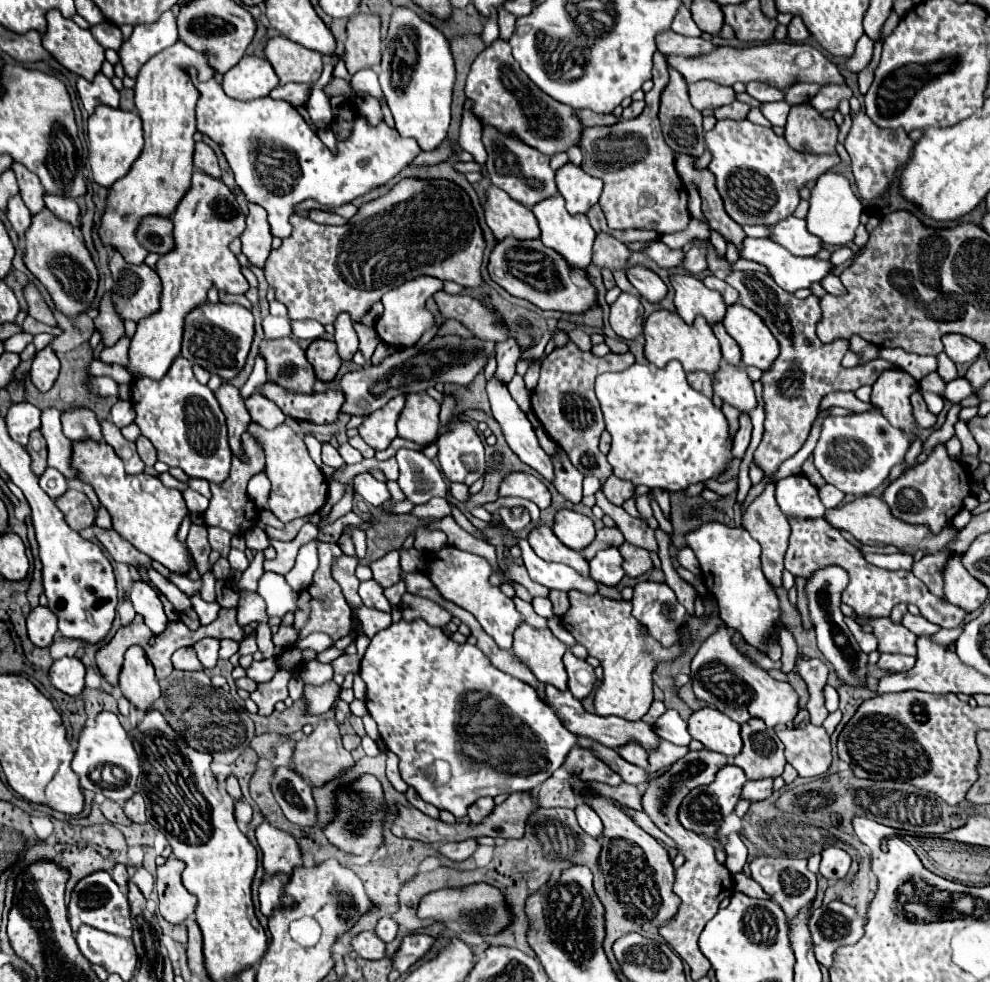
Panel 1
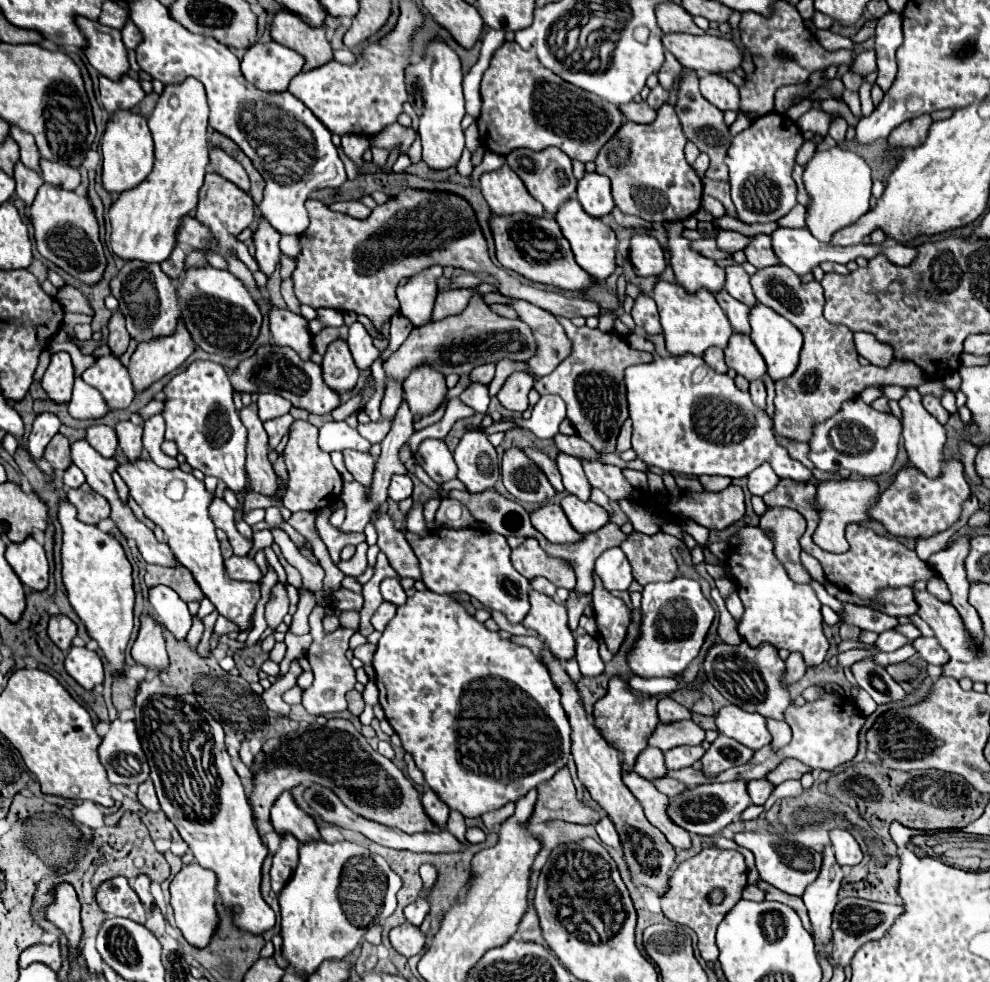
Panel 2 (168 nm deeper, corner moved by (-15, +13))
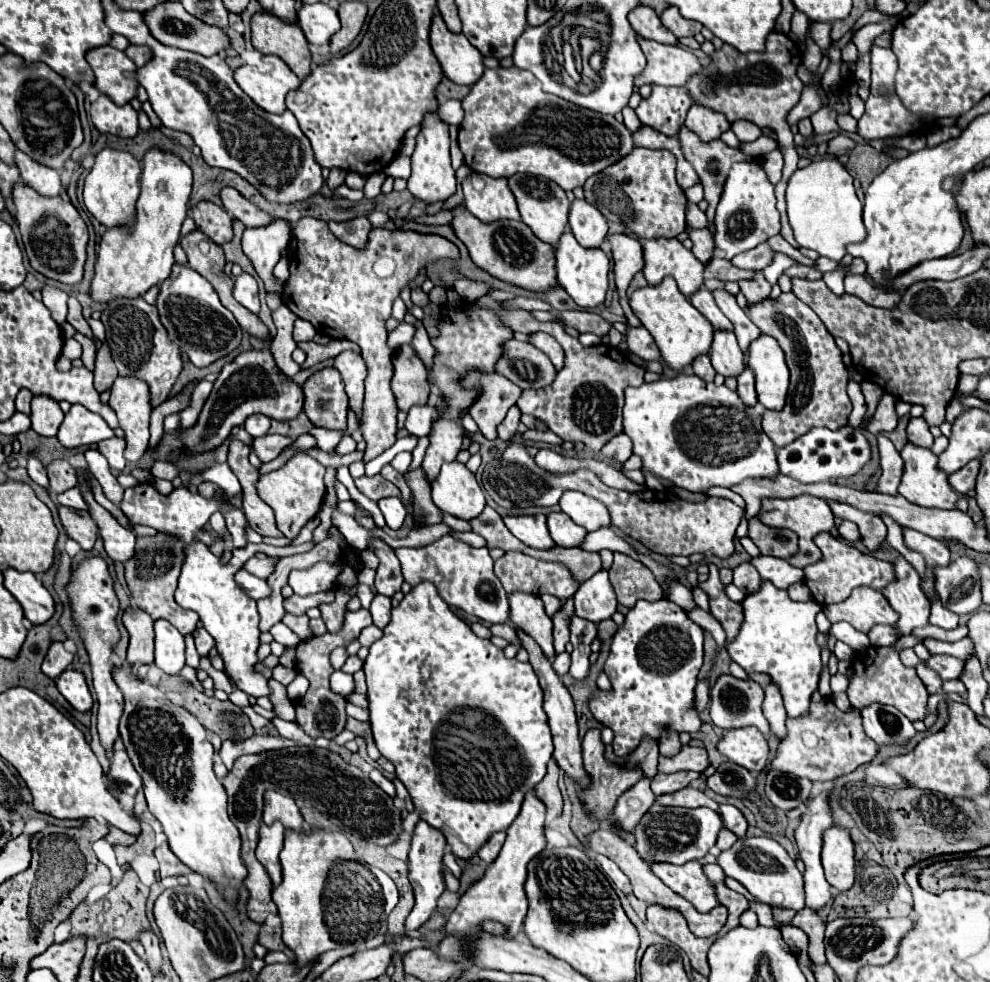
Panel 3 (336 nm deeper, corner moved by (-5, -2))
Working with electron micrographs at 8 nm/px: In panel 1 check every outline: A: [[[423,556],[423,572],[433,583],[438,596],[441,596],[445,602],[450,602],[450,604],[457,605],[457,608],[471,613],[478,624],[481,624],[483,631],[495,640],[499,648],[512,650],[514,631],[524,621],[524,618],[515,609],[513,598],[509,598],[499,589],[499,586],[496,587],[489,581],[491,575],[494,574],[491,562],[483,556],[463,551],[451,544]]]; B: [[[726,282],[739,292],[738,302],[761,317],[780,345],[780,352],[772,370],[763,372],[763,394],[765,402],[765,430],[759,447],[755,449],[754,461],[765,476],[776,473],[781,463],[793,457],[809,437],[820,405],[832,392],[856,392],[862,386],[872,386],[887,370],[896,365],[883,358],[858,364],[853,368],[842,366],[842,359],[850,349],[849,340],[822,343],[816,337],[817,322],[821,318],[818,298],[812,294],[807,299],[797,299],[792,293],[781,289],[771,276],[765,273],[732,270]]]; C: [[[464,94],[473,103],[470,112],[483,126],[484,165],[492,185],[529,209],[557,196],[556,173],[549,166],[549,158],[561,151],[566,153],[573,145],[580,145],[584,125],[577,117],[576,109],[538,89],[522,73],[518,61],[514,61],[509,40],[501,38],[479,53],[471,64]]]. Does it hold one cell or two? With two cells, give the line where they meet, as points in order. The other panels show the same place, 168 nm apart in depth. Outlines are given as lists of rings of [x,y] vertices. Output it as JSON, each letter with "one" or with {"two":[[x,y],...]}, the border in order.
{"A":"one","B":"one","C":{"two":[[483,127],[489,126],[504,135],[515,136],[523,143],[549,157]]}}

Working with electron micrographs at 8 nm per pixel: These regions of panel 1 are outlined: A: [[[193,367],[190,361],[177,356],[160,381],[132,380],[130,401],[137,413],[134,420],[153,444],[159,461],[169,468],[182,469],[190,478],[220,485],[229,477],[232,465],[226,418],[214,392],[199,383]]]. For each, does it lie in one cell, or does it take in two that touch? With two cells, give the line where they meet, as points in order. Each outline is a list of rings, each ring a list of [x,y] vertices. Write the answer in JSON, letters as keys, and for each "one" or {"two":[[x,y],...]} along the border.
{"A":"one"}

